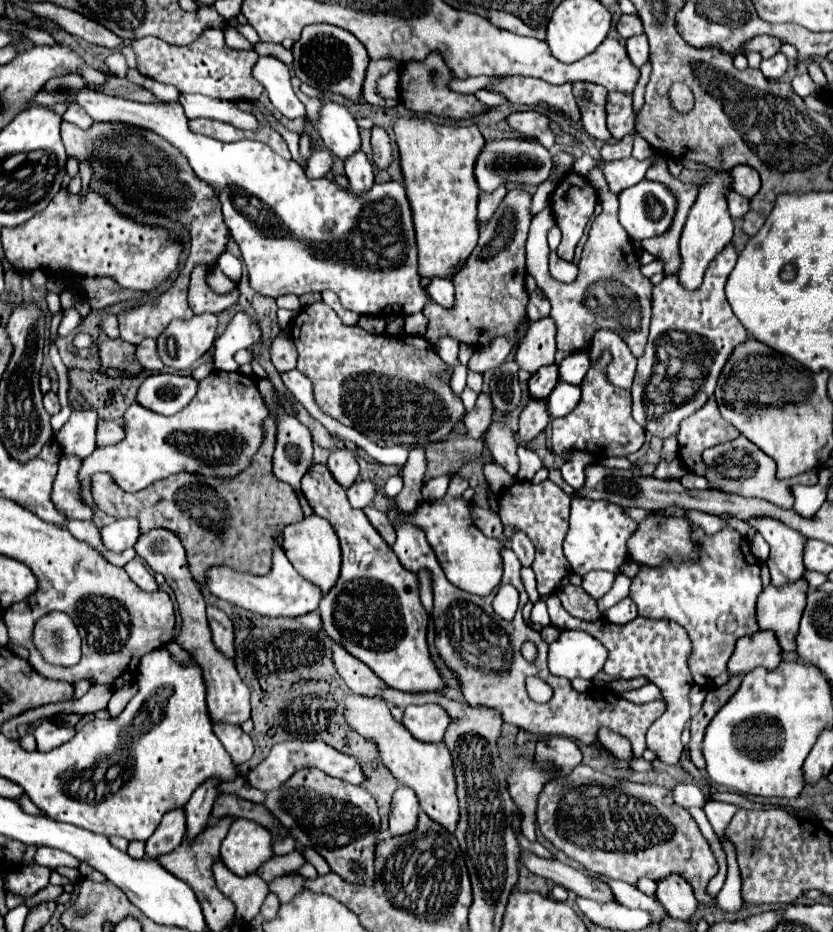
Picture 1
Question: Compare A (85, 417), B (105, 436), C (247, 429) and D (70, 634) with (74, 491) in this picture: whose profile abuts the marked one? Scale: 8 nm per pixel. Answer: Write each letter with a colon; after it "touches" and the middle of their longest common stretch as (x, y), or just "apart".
A: touches (74, 455)
B: apart
C: touches (79, 470)
D: apart

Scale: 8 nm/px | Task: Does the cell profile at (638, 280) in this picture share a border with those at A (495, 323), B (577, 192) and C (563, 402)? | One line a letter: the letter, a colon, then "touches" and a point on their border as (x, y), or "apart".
A: touches (525, 245)
B: touches (592, 187)
C: apart

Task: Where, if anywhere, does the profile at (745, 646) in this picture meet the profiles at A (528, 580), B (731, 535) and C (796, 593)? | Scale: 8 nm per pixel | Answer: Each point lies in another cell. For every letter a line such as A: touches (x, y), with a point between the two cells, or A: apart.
A: apart
B: touches (734, 648)
C: touches (774, 635)

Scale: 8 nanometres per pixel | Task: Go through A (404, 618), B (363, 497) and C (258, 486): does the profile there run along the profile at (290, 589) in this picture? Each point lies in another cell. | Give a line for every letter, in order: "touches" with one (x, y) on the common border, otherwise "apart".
A: touches (319, 602)
B: apart
C: touches (241, 572)

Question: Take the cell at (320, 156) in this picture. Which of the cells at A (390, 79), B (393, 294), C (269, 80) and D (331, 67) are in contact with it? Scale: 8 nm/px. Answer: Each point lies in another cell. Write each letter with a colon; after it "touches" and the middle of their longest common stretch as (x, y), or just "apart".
A: apart
B: touches (311, 177)
C: apart
D: apart

